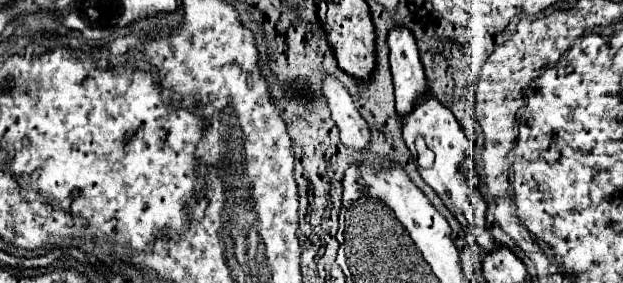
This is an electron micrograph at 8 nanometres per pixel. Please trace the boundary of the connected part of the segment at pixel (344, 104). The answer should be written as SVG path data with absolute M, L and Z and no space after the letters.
M325 76L323 94L327 98L333 120L339 128L341 144L345 144L347 148L357 150L357 152L367 150L371 144L371 130L369 130L367 122L361 118L361 114L357 112L345 86L339 80L335 80L333 76Z

